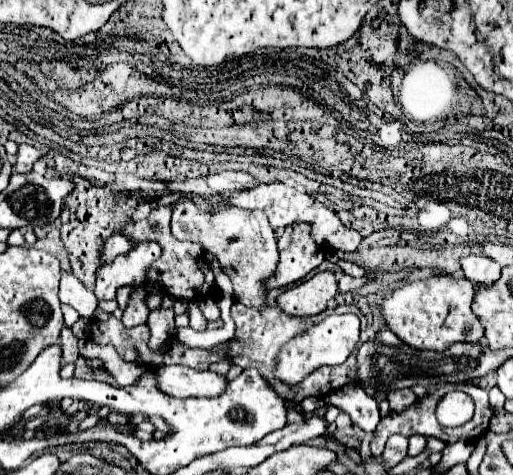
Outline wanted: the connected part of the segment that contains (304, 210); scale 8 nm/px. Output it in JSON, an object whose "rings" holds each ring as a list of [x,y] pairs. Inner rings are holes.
{"rings":[[[283,182],[259,184],[253,190],[245,190],[245,192],[239,192],[235,196],[231,196],[231,198],[225,198],[225,202],[233,204],[233,206],[241,206],[241,208],[259,208],[259,210],[263,210],[267,214],[273,230],[285,228],[285,226],[289,226],[293,222],[311,222],[313,224],[313,238],[321,248],[355,252],[357,246],[363,240],[363,236],[357,230],[347,228],[331,208],[327,208],[325,204],[321,204],[319,200],[309,196],[307,192],[303,192],[303,190],[295,188],[295,186],[287,186]]]}

